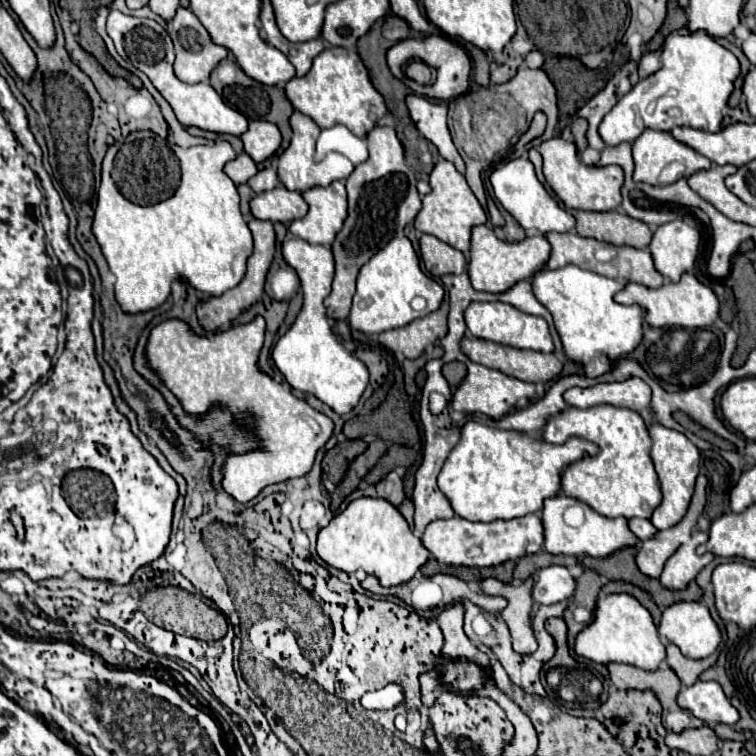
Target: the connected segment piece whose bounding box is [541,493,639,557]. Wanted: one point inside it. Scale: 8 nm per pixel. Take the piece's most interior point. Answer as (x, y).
(598, 536)

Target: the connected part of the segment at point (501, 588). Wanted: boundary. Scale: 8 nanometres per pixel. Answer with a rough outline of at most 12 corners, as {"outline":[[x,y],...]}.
{"outline":[[481,579],[487,595],[501,595],[501,611],[511,631],[513,651],[531,655],[537,641],[531,631],[531,587]]}

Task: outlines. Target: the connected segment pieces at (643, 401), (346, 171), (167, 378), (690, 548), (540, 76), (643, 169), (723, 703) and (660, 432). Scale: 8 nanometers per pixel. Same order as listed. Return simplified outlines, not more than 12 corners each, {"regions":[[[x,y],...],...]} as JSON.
{"regions":[[[639,377],[573,387],[563,393],[571,407],[601,403],[645,413],[651,389]],[[295,111],[279,181],[289,191],[325,187],[355,169],[345,155],[313,161],[321,129]],[[265,319],[151,329],[149,365],[203,413],[257,417],[263,451],[229,457],[241,503],[305,475],[329,417],[259,369]],[[693,531],[665,563],[659,581],[667,589],[683,589],[713,561],[697,555],[707,533]],[[521,67],[495,85],[531,119],[547,115],[543,139],[557,125],[557,95],[543,69]],[[645,129],[633,141],[633,181],[659,185],[673,161],[685,177],[711,167],[671,133]],[[717,681],[681,687],[677,703],[709,725],[735,725]],[[649,423],[661,495],[657,529],[679,523],[699,457],[687,437]]]}

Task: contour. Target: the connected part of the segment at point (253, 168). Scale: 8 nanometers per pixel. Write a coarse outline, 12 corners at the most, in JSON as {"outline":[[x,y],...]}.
{"outline":[[247,153],[229,161],[223,171],[233,183],[245,183],[257,173]]}

